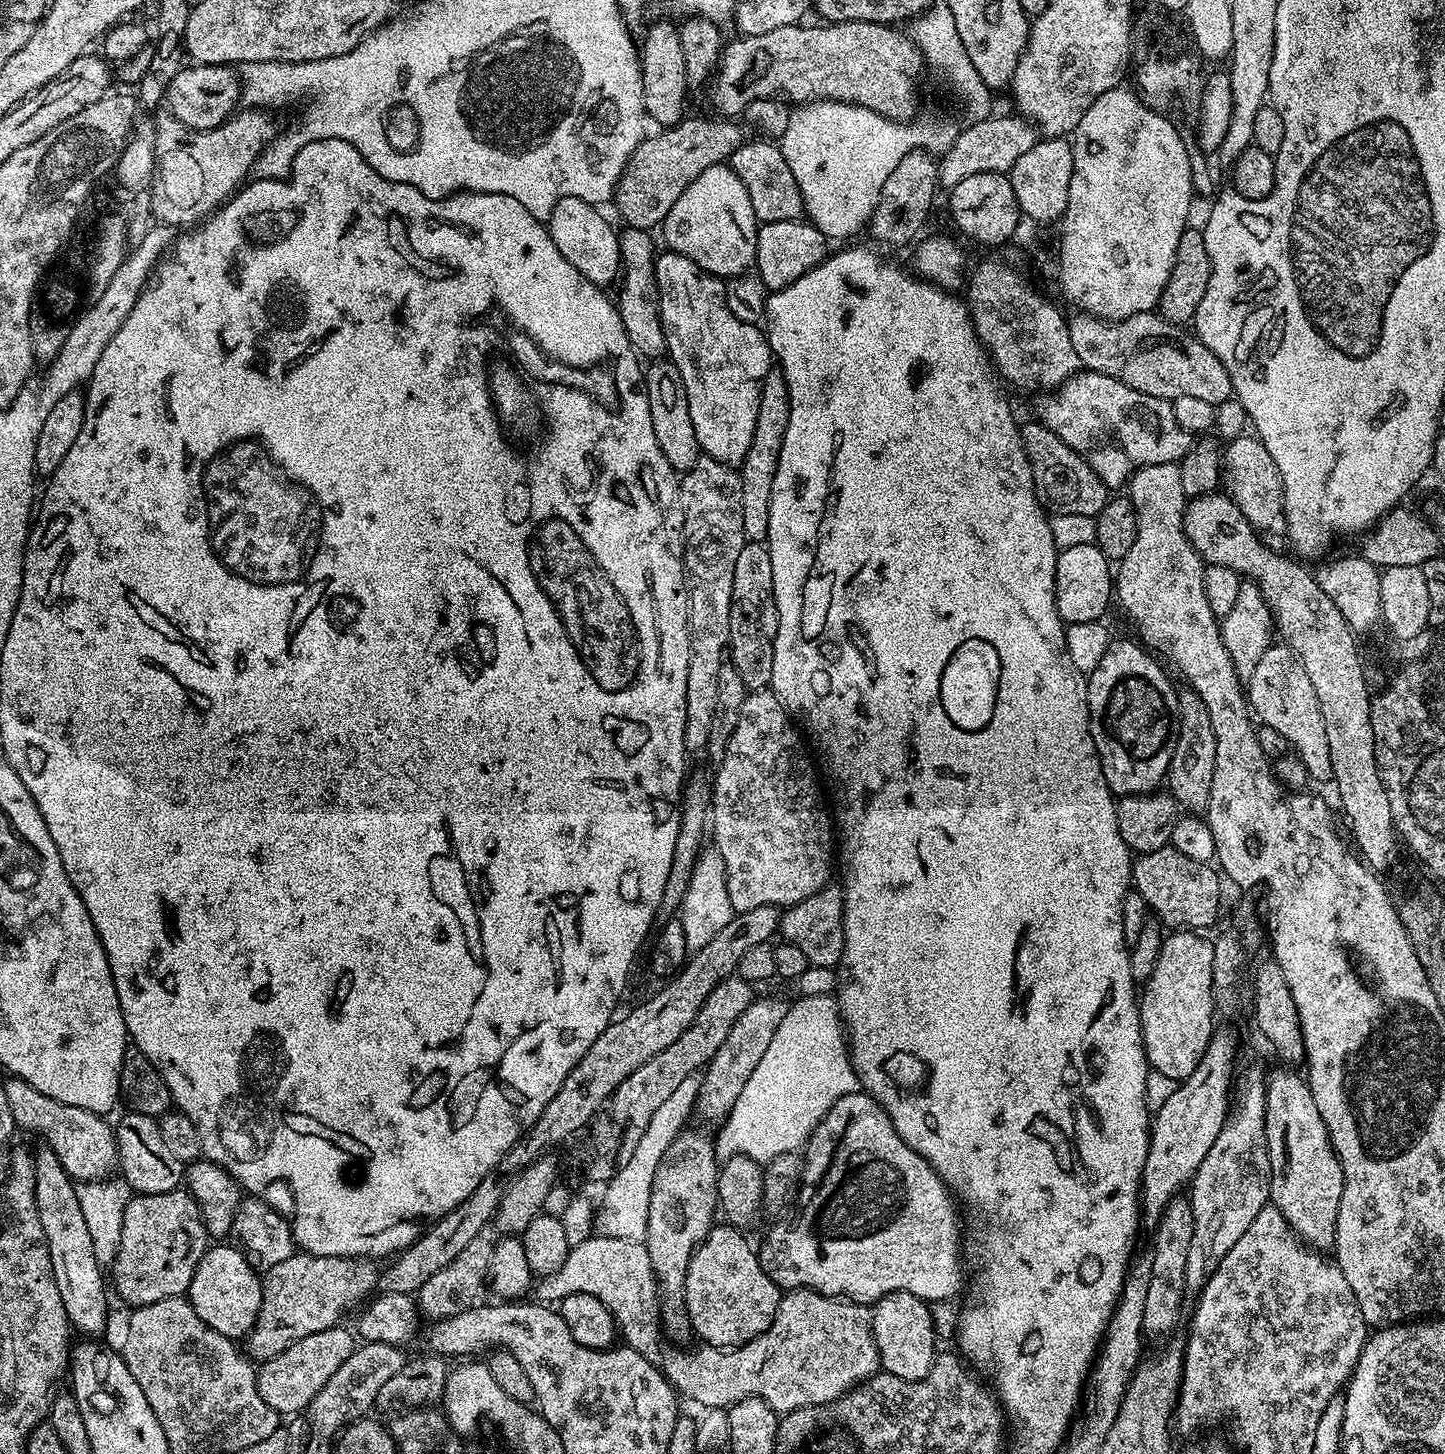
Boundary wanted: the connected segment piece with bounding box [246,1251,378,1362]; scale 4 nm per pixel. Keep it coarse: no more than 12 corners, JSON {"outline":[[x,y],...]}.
{"outline":[[297,1251],[262,1276],[246,1337],[263,1362],[337,1327],[375,1259]]}

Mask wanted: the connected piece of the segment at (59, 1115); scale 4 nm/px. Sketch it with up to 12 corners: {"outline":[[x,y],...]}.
{"outline":[[2,1087],[17,1129],[58,1154],[80,1182],[111,1177],[116,1133],[98,1112]]}

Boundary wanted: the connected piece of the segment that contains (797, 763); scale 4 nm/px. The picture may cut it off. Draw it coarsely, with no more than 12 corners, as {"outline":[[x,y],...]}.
{"outline":[[749,691],[710,836],[733,913],[834,876],[834,820],[782,702]]}

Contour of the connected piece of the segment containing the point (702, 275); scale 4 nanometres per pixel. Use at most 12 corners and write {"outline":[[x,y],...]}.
{"outline":[[657,255],[667,355],[701,453],[739,466],[767,335],[721,277]]}

